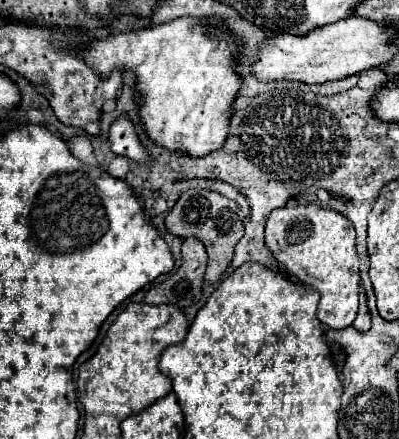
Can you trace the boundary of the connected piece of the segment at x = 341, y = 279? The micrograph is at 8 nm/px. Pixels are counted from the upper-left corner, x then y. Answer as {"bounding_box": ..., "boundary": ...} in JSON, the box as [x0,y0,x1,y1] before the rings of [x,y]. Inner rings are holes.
{"bounding_box":[265,204,359,330],"boundary":[[[315,204],[295,206],[295,208],[285,206],[279,210],[273,210],[265,226],[265,246],[289,276],[295,276],[301,284],[311,286],[321,294],[317,318],[327,328],[341,330],[353,324],[357,316],[357,306],[359,306],[359,260],[355,252],[355,228],[343,214],[335,210],[319,208]]]}

